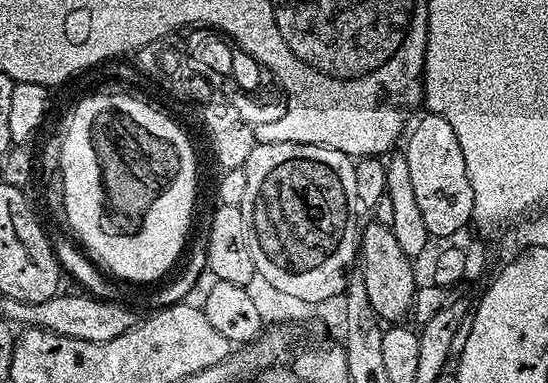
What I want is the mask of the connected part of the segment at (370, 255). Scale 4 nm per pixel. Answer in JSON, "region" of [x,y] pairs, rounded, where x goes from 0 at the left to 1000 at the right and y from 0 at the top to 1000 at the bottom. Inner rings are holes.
{"region":[[[677,574],[675,590],[657,608],[657,700],[664,718],[664,749],[672,749],[672,791],[686,812],[686,822],[704,843],[726,843],[734,828],[750,815],[755,802],[755,702],[750,674],[730,655],[730,634],[723,634],[723,614],[712,590],[695,587]],[[661,676],[661,684],[659,684]]]}

